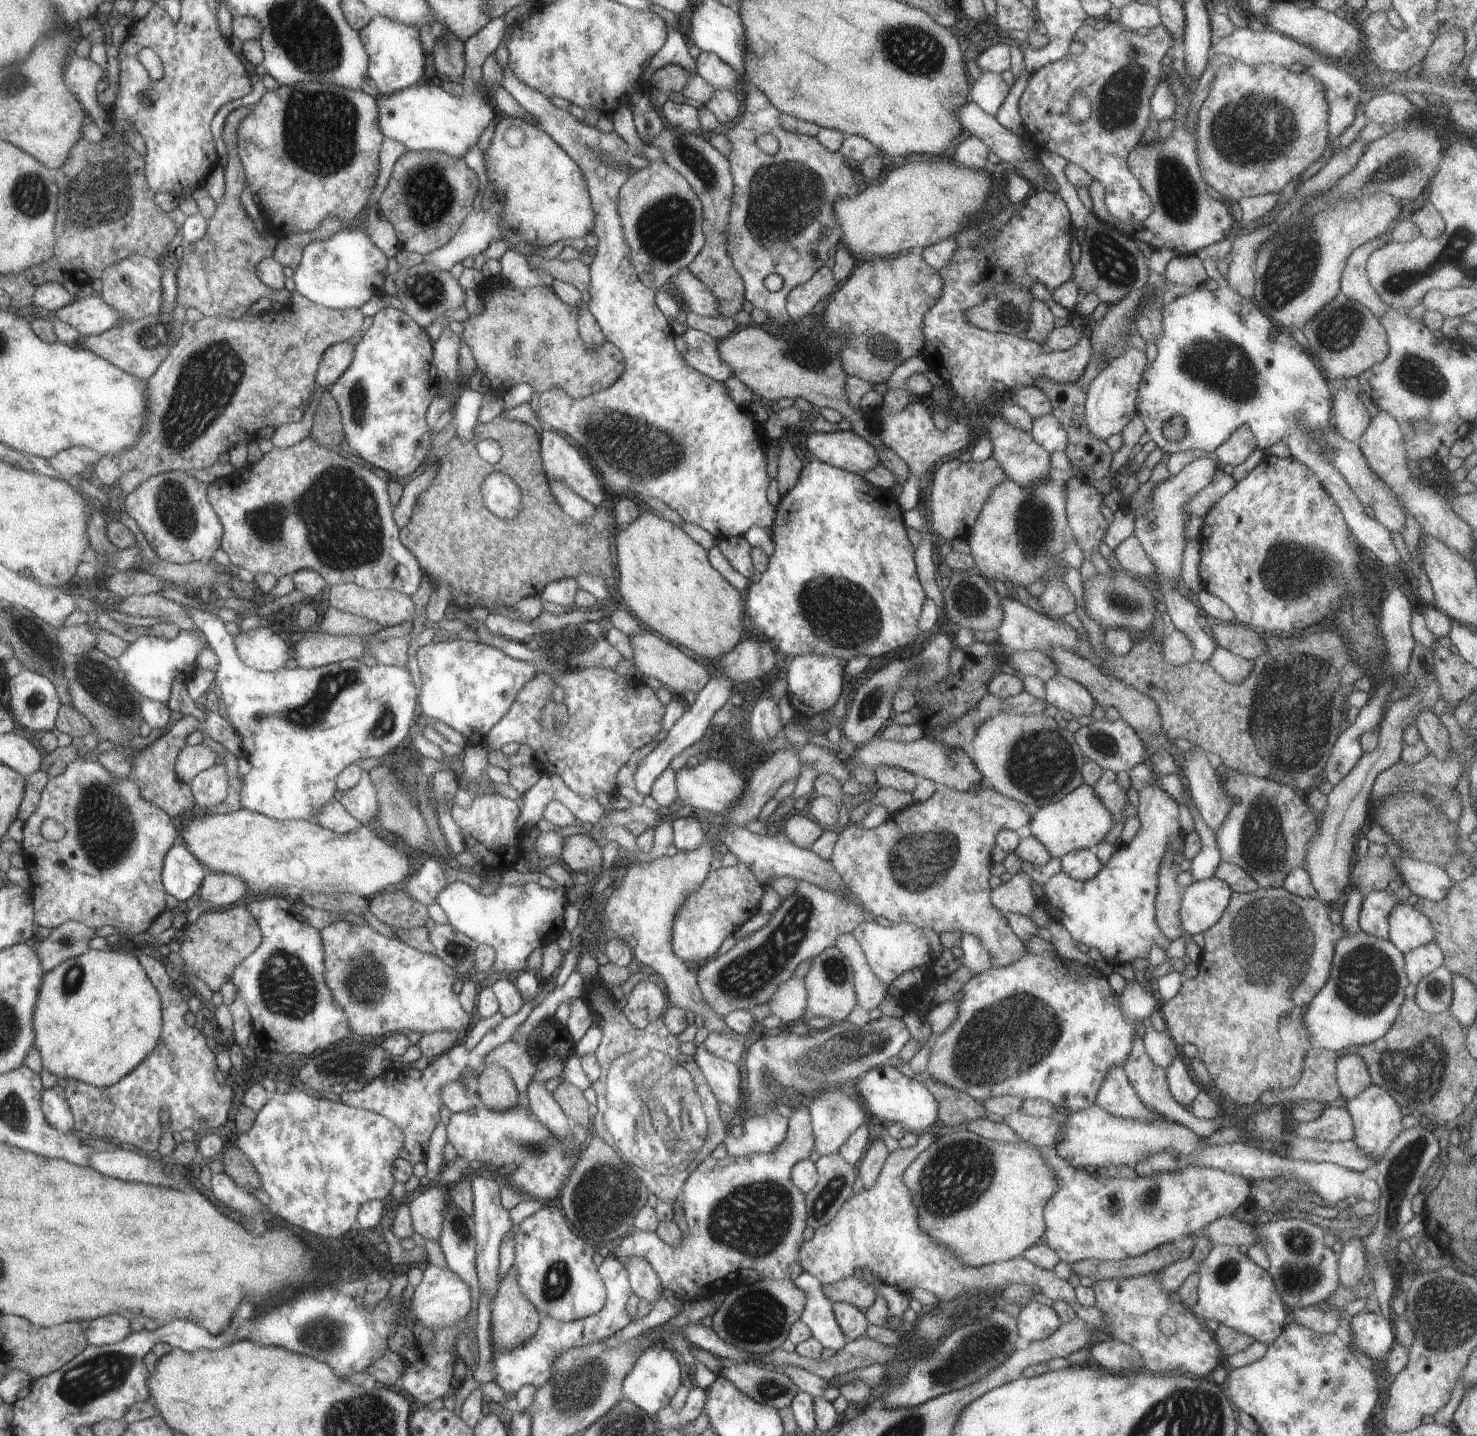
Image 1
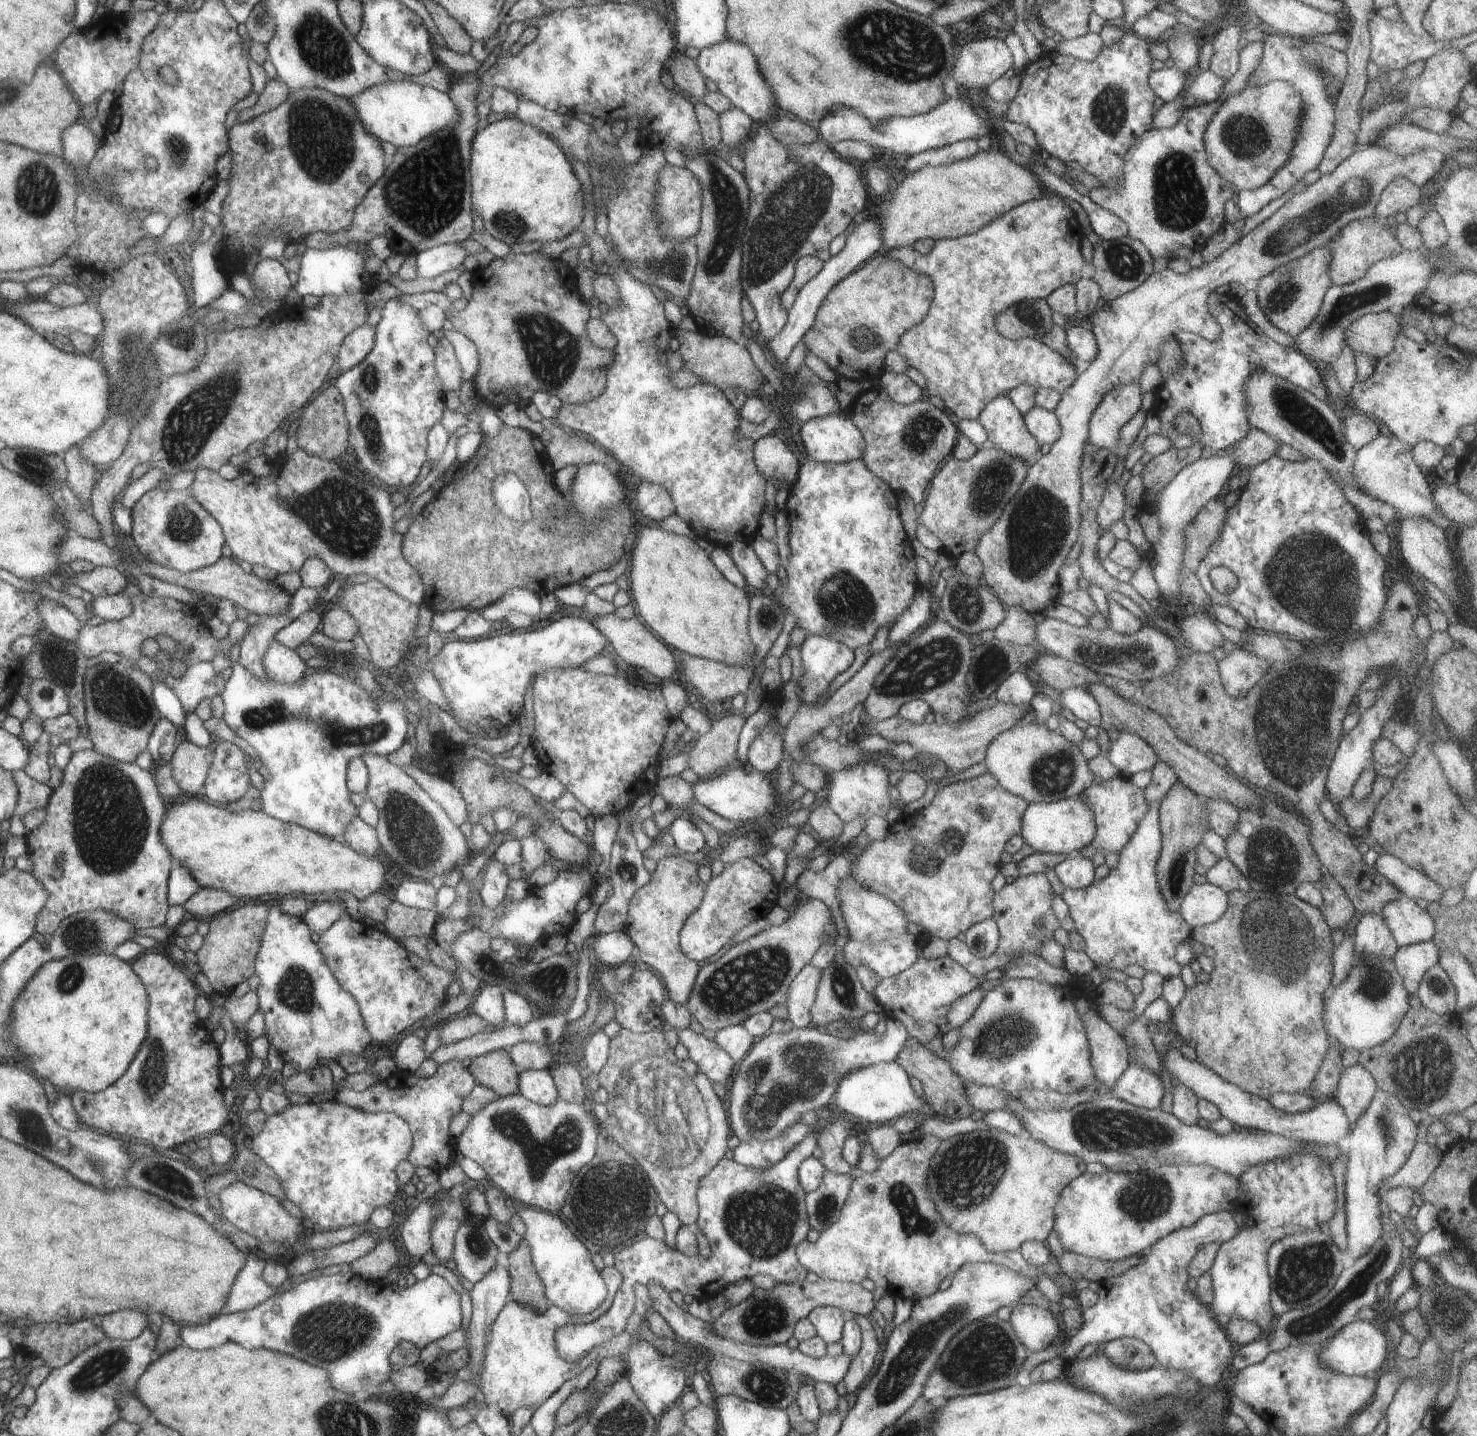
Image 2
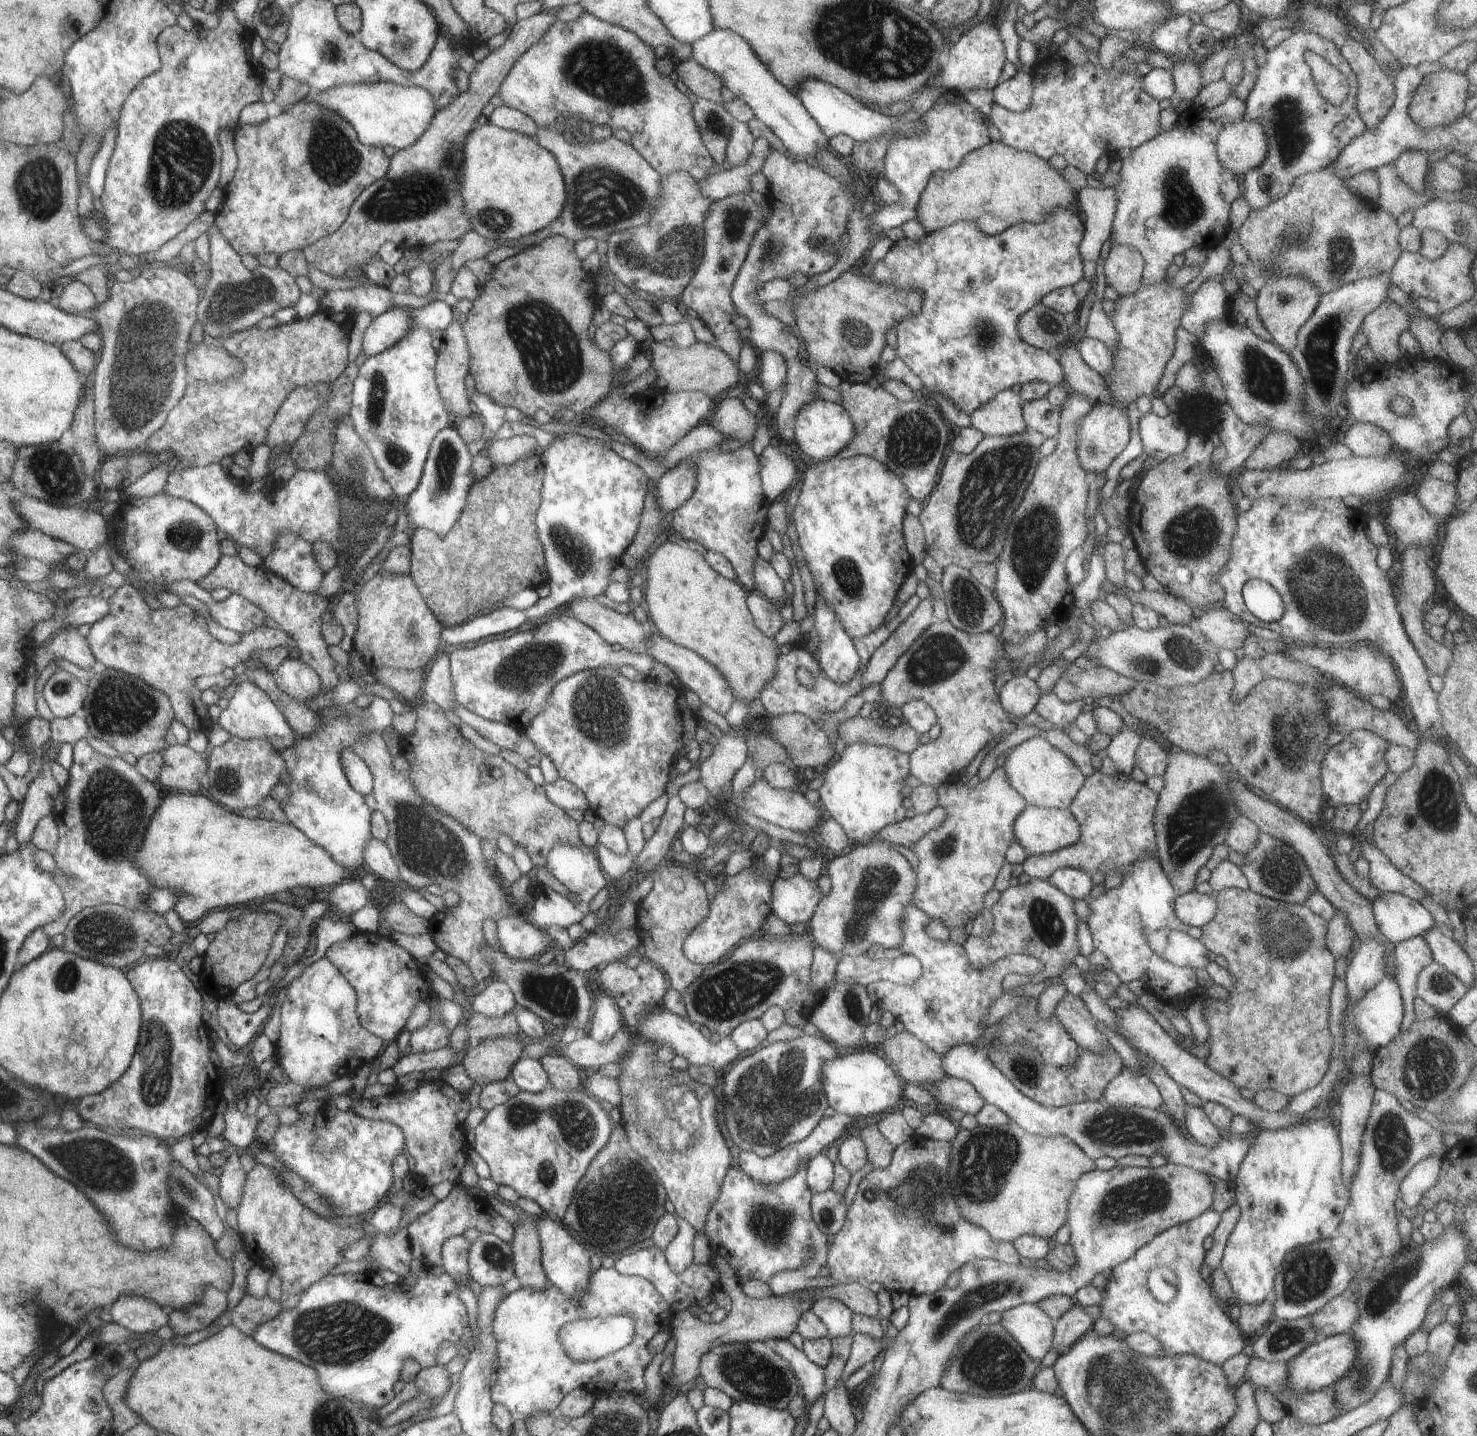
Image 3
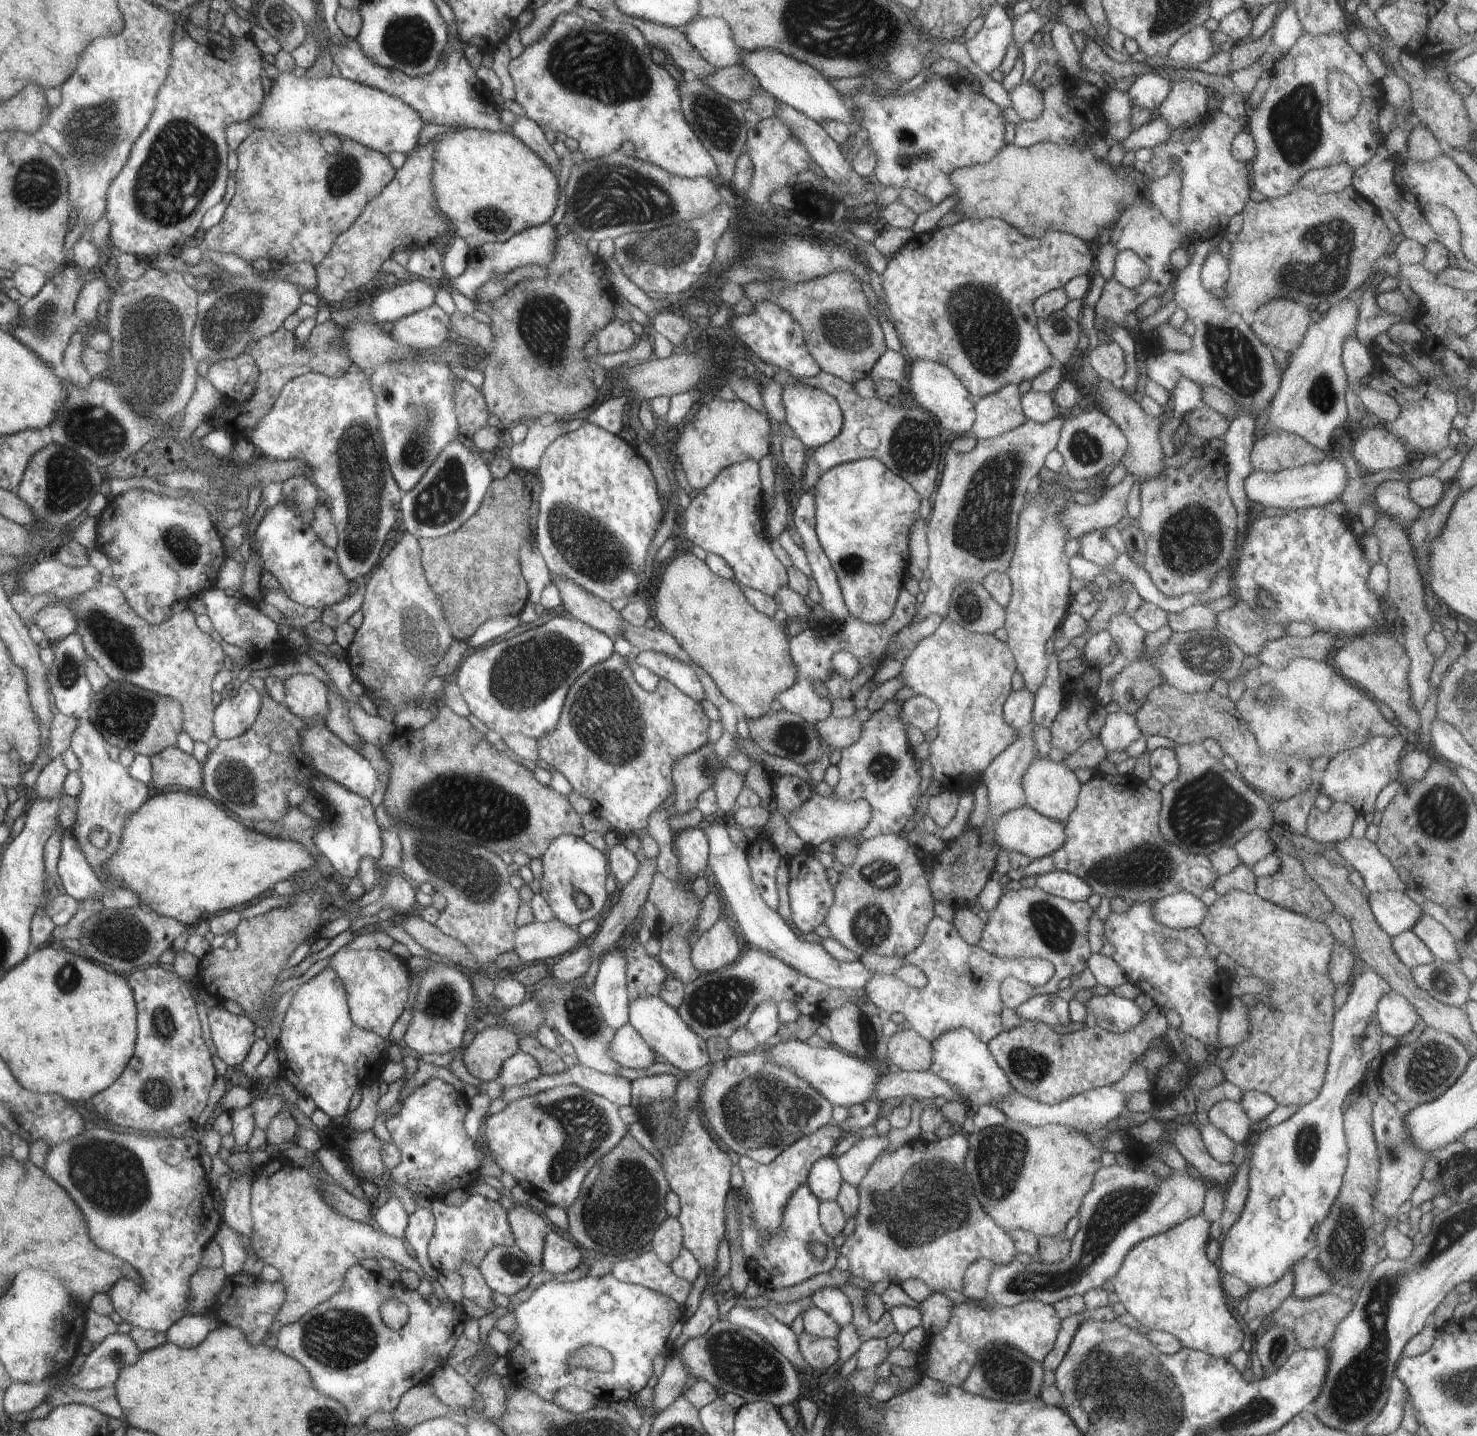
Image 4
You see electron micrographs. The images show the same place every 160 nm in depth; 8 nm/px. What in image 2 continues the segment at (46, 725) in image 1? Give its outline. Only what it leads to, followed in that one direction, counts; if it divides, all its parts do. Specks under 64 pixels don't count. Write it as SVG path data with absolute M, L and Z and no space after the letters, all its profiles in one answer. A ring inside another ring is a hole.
M36 679L31 682L26 699L32 712L44 719L55 719L69 712L71 702L66 689L51 679Z

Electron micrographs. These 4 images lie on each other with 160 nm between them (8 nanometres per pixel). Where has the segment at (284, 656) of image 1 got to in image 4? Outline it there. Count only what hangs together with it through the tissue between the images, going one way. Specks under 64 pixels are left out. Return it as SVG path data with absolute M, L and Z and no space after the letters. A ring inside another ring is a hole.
M294 674L284 681L285 705L297 717L314 720L329 711L329 690L313 674Z

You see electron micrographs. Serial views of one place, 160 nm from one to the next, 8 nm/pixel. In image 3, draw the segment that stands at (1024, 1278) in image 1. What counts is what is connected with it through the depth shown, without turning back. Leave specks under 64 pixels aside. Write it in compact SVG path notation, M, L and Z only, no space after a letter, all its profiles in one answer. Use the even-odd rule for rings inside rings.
M912 1136L906 1142L899 1144L893 1151L890 1165L886 1168L873 1169L868 1173L860 1182L854 1202L847 1212L844 1226L836 1236L832 1238L829 1243L829 1253L827 1256L827 1264L830 1267L830 1278L838 1281L839 1283L858 1283L862 1286L868 1287L871 1282L878 1282L882 1288L888 1292L907 1292L912 1295L927 1295L936 1292L945 1286L945 1281L948 1276L964 1266L967 1262L974 1259L992 1259L1001 1263L1017 1265L1020 1263L1021 1256L1015 1251L1012 1243L994 1240L990 1233L977 1224L972 1224L966 1220L954 1200L954 1195L951 1193L951 1186L949 1184L949 1162L951 1153L951 1142L948 1141L935 1141L934 1139L927 1139L926 1137Z

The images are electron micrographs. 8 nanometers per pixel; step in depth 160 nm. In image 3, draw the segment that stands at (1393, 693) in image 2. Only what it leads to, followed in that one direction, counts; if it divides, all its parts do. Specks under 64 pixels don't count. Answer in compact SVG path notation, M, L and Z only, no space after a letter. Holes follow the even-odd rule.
M1360 729L1344 736L1344 740L1327 750L1321 764L1321 783L1328 803L1335 805L1360 804L1386 774L1385 754L1391 744L1376 733Z

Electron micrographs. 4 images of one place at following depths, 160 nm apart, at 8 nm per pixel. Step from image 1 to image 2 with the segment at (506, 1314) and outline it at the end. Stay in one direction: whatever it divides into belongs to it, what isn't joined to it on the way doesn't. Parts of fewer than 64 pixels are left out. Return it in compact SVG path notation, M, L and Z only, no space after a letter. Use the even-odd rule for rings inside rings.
M523 1238L517 1249L505 1257L509 1260L512 1299L526 1303L537 1311L545 1311L551 1304L546 1298L545 1284L533 1264L528 1241Z

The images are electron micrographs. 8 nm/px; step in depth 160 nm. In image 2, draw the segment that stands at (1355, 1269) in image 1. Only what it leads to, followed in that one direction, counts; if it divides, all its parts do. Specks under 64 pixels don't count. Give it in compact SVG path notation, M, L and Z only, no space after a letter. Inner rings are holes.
M1378 1090L1371 1098L1368 1108L1352 1128L1349 1142L1345 1184L1345 1211L1347 1230L1347 1250L1358 1260L1375 1245L1383 1235L1385 1226L1380 1221L1378 1196L1384 1179L1390 1180L1402 1168L1416 1142L1418 1124L1408 1115L1407 1109L1393 1094Z

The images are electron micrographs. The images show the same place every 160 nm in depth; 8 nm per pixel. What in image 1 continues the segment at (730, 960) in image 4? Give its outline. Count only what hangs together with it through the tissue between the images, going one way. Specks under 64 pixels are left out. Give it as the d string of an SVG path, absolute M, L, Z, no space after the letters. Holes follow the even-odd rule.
M739 861L729 867L711 870L698 890L687 895L673 922L673 951L687 964L698 966L716 954L724 938L758 913L758 904L766 896L766 886L749 865Z

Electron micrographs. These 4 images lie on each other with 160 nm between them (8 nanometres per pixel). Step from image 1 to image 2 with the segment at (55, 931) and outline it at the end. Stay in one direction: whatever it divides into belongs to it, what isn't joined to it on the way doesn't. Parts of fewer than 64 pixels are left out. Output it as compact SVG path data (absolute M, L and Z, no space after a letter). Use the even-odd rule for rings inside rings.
M102 909L76 913L65 918L52 934L47 951L52 959L61 959L72 955L91 955L104 953L114 955L114 950L123 942L136 936L136 928L129 920L117 917Z

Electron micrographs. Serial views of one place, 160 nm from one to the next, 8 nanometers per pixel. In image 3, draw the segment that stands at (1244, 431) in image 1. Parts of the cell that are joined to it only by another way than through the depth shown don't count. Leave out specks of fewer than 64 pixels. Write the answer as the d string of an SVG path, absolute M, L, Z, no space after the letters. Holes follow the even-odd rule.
M1272 431L1245 460L1243 469L1280 469L1300 454L1302 443L1291 432Z

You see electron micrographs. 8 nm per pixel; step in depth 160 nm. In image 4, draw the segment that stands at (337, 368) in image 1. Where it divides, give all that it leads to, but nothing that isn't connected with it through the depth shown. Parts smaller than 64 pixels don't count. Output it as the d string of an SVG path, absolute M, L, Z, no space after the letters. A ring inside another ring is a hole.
M436 303L414 314L398 319L393 323L389 323L387 326L388 331L391 332L391 335L397 341L400 341L403 345L410 345L420 351L436 349L444 345L450 340L449 333L453 328L450 316L444 310L440 309Z

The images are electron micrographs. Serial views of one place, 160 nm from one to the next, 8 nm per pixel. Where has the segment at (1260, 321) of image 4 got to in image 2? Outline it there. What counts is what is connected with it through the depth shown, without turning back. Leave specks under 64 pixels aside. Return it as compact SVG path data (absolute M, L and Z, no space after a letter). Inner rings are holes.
M1329 242L1312 249L1305 257L1276 267L1268 276L1258 281L1256 294L1258 304L1266 318L1276 328L1295 338L1314 320L1320 312L1324 295L1333 285L1329 277L1331 259Z

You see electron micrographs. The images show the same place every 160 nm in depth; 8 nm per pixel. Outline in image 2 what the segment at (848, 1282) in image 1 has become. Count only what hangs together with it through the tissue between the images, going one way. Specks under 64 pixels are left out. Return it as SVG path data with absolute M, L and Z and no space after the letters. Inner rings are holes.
M818 1279L816 1282L807 1280L798 1281L797 1283L779 1282L772 1290L758 1289L750 1298L747 1298L740 1304L730 1306L718 1318L711 1323L714 1334L717 1334L724 1340L735 1343L744 1343L749 1345L768 1346L781 1345L790 1340L794 1334L796 1323L806 1317L816 1307L831 1306L838 1307L845 1315L864 1315L868 1317L875 1309L876 1301L872 1291L864 1289L861 1284L847 1283L844 1281L833 1281Z

